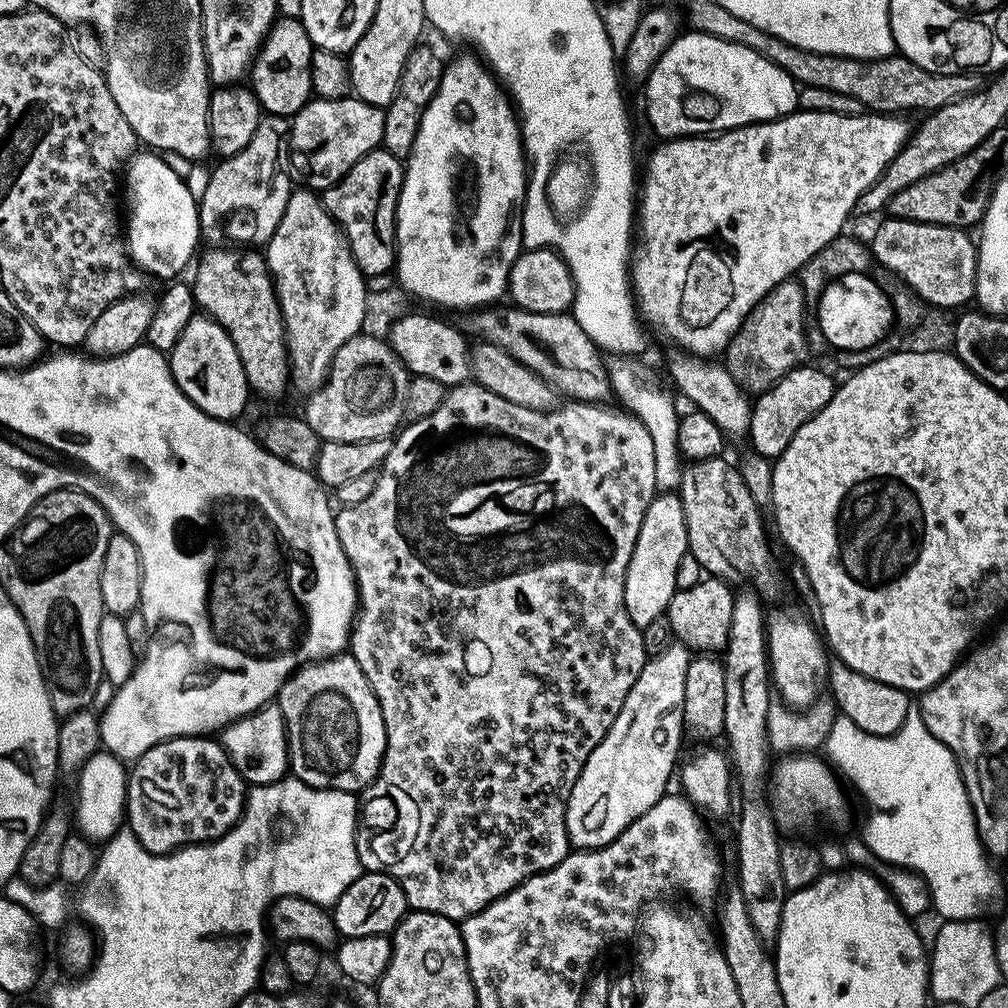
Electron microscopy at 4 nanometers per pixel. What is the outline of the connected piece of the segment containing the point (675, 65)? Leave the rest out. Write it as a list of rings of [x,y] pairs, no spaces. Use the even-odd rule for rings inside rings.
[[[685,31],[677,36],[658,58],[654,70],[643,85],[644,108],[648,111],[648,124],[660,138],[683,138],[730,132],[733,128],[744,128],[747,124],[764,124],[768,120],[779,120],[797,111],[796,91],[798,85],[786,70],[774,66],[770,58],[762,58],[746,46],[714,38],[705,32]]]

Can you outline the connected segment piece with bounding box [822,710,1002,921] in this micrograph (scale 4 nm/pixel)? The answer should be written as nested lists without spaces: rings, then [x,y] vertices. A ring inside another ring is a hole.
[[[919,711],[906,714],[906,720],[893,736],[872,736],[860,730],[850,718],[837,715],[822,748],[837,773],[849,785],[852,783],[857,794],[868,803],[868,817],[862,830],[865,846],[877,861],[885,860],[885,865],[919,873],[928,887],[931,907],[941,921],[984,920],[1001,915],[996,908],[996,888],[1002,883],[1002,877],[992,869],[993,861],[980,845],[960,768],[950,749],[926,730]]]

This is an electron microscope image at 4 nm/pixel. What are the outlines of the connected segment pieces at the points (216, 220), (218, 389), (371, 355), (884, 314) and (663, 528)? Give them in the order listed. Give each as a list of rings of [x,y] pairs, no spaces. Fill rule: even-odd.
[[[265,115],[250,146],[221,159],[208,176],[204,193],[199,193],[200,234],[212,246],[264,246],[282,222],[282,210],[292,197],[294,181],[284,163],[288,155],[289,121]],[[260,244],[260,245],[256,245]]]
[[[197,314],[190,318],[186,330],[182,330],[182,338],[178,338],[168,356],[168,365],[172,368],[174,382],[206,414],[215,420],[235,421],[235,416],[244,412],[248,404],[250,389],[248,379],[242,366],[242,358],[238,358],[238,350],[234,350],[234,342],[230,334],[216,320],[209,316]]]
[[[361,334],[350,338],[334,354],[332,364],[328,368],[328,377],[323,384],[307,397],[308,405],[302,416],[320,436],[321,441],[362,442],[363,440],[383,440],[391,437],[401,427],[405,419],[406,390],[410,373],[387,339]]]
[[[851,272],[829,282],[820,293],[814,311],[821,334],[841,353],[875,346],[889,335],[888,327],[894,324],[892,303],[887,294],[871,275],[863,272]]]
[[[675,491],[661,492],[652,497],[642,518],[642,530],[638,530],[638,542],[634,542],[634,554],[630,554],[624,579],[626,610],[640,629],[648,630],[659,616],[661,619],[667,613],[670,598],[678,591],[676,571],[686,555],[689,551],[684,504]]]

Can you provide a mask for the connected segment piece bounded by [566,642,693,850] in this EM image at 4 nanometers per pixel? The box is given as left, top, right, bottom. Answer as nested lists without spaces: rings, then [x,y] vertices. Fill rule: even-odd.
[[[671,643],[657,656],[645,659],[638,678],[634,678],[634,686],[630,686],[630,694],[626,694],[626,702],[622,702],[622,710],[618,710],[618,718],[614,718],[614,726],[590,750],[590,758],[586,758],[574,790],[570,790],[566,834],[573,849],[605,848],[669,791],[668,779],[673,779],[681,759],[680,739],[686,731],[686,666],[690,666],[693,658],[684,643]]]

